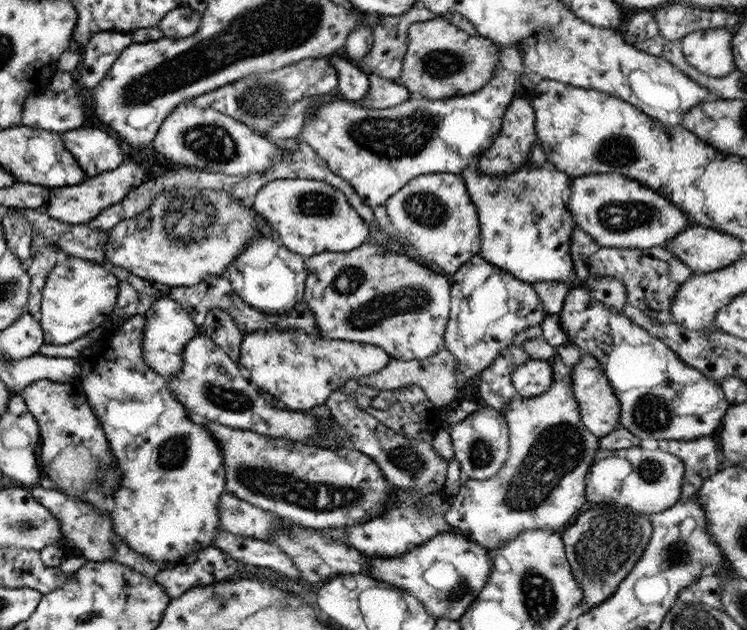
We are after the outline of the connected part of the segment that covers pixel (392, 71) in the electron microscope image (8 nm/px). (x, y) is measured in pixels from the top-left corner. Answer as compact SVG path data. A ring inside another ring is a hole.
M413 6L409 10L406 10L403 14L397 16L384 16L377 22L374 27L371 28L372 45L369 52L362 58L362 62L359 62L361 70L366 73L377 75L378 77L397 81L402 69L403 55L406 51L406 30L409 25L419 22L427 22L428 20L435 18L445 18L457 28L460 28L463 32L469 36L477 35L476 28L460 14L433 14L427 10L424 6Z

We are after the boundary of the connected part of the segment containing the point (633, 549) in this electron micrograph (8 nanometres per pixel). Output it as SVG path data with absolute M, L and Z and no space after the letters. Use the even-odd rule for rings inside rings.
M607 505L593 506L583 512L579 510L575 522L560 530L571 574L582 590L582 601L578 604L576 613L592 609L613 594L616 586L641 556L651 533L652 526L645 515L625 507L613 508Z

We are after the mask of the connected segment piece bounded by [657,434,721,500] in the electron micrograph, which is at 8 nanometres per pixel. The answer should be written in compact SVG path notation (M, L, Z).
M713 434L686 441L657 441L657 449L676 456L683 465L680 500L694 494L701 483L718 472L720 448Z

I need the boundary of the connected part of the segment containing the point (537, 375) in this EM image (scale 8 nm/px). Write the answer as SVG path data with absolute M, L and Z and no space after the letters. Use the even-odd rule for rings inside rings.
M528 359L518 364L510 374L511 386L523 397L540 395L558 377L557 366L548 361Z

